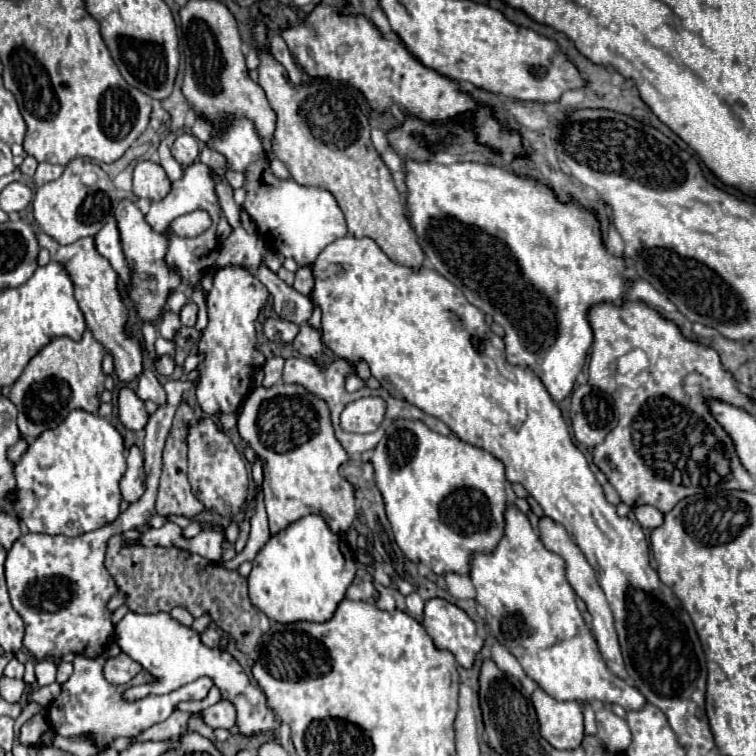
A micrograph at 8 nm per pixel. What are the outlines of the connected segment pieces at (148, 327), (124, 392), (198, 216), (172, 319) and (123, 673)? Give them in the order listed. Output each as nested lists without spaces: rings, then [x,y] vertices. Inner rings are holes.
[[[141,321],[141,331],[143,331],[143,341],[145,341],[145,349],[149,351],[151,357],[155,357],[155,349],[153,349],[153,343],[157,339],[157,329],[153,323],[149,321]]]
[[[121,389],[121,393],[119,393],[119,419],[131,431],[145,429],[145,425],[149,421],[145,403],[131,389]]]
[[[193,211],[193,213],[187,213],[179,219],[175,219],[171,225],[171,231],[181,237],[195,237],[195,235],[203,233],[209,225],[211,225],[211,219],[205,211]]]
[[[165,309],[165,311],[161,313],[161,319],[157,321],[159,335],[165,337],[165,339],[173,339],[175,333],[177,333],[177,325],[181,327],[181,323],[179,323],[179,315],[173,313],[173,311],[169,311],[169,309]]]
[[[121,653],[121,655],[115,657],[115,659],[109,659],[109,661],[105,663],[105,669],[103,669],[105,679],[107,679],[109,683],[115,683],[115,685],[119,685],[119,683],[129,683],[139,671],[141,671],[141,665],[139,665],[137,661],[133,661],[133,659],[131,659],[129,655],[125,655],[125,653]]]

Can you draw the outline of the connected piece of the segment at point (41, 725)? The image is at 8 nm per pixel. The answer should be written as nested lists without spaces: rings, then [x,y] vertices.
[[[41,709],[39,713],[35,713],[29,721],[23,723],[21,733],[19,733],[19,743],[23,745],[35,745],[39,741],[39,737],[49,729],[47,723],[47,709]]]

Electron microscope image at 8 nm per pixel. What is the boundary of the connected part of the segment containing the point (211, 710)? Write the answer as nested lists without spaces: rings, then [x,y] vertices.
[[[223,699],[215,703],[213,707],[207,707],[199,711],[199,717],[211,727],[211,729],[231,729],[235,725],[235,707],[231,701]]]

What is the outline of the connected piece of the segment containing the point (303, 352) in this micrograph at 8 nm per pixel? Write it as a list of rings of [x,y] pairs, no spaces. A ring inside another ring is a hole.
[[[301,325],[301,331],[293,341],[293,349],[305,359],[319,359],[323,355],[323,343],[319,331],[311,329],[309,325]]]

